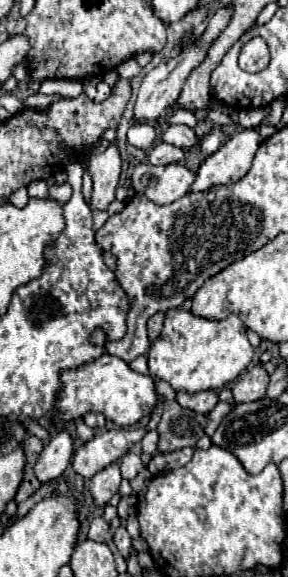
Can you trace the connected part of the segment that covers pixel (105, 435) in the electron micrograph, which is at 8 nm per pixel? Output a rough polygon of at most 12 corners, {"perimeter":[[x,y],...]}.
{"perimeter":[[145,429],[101,431],[75,449],[85,479],[119,461]]}

